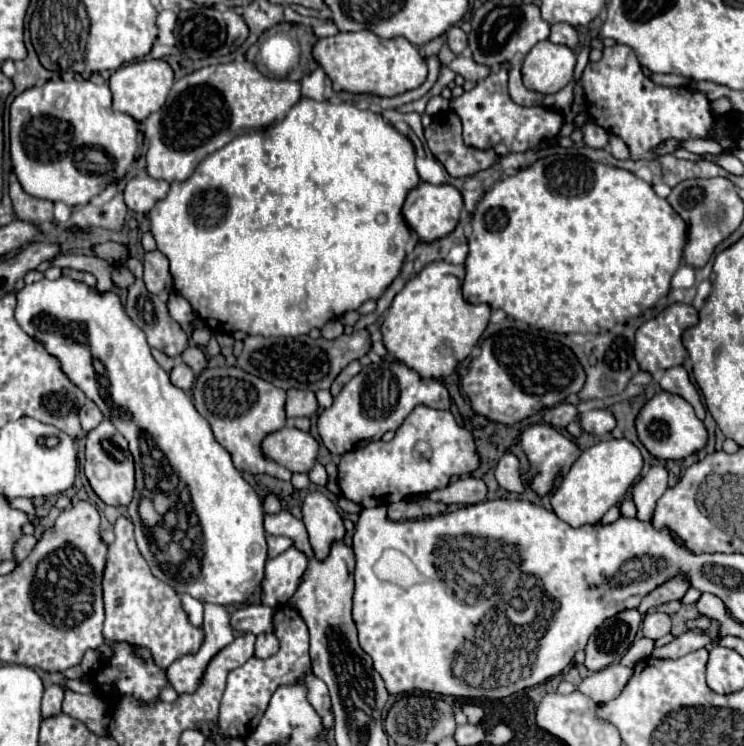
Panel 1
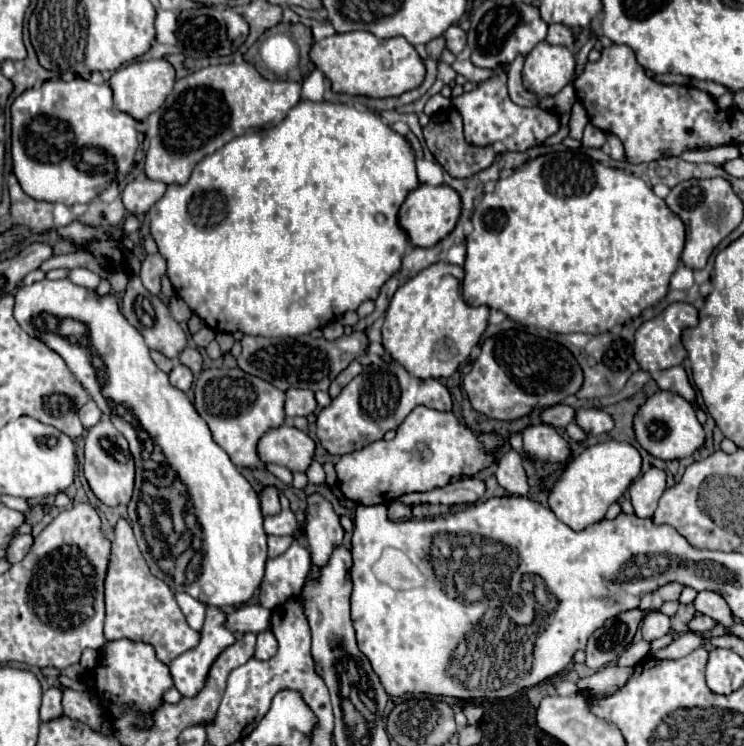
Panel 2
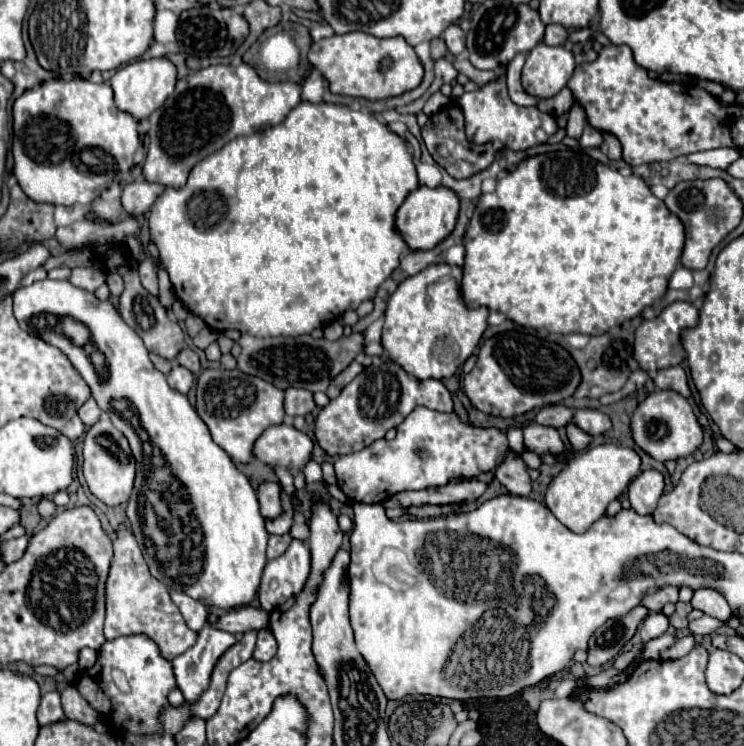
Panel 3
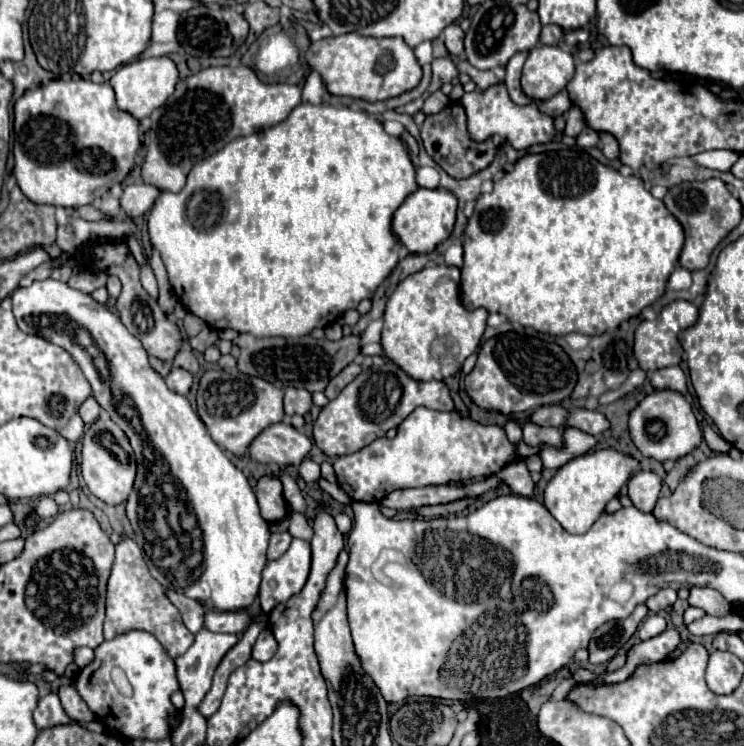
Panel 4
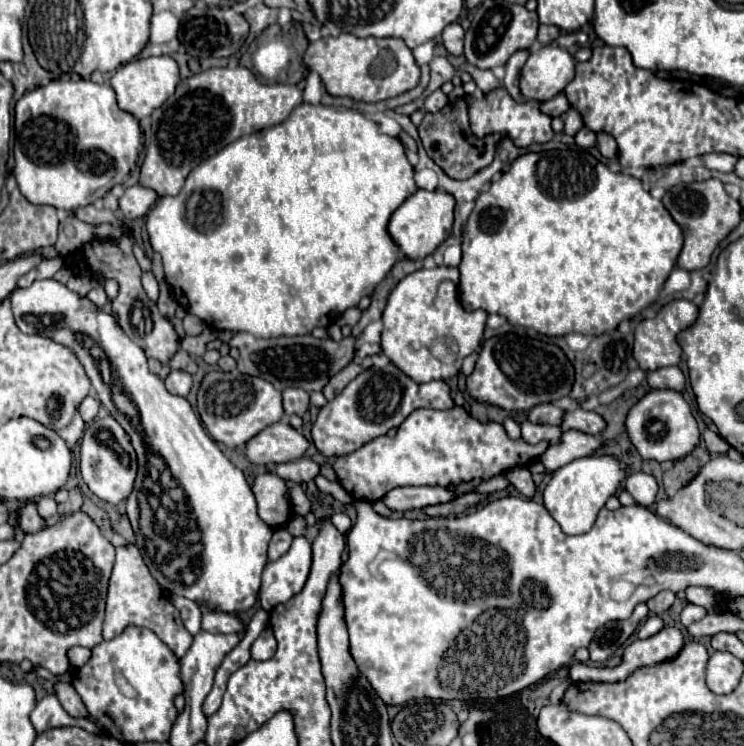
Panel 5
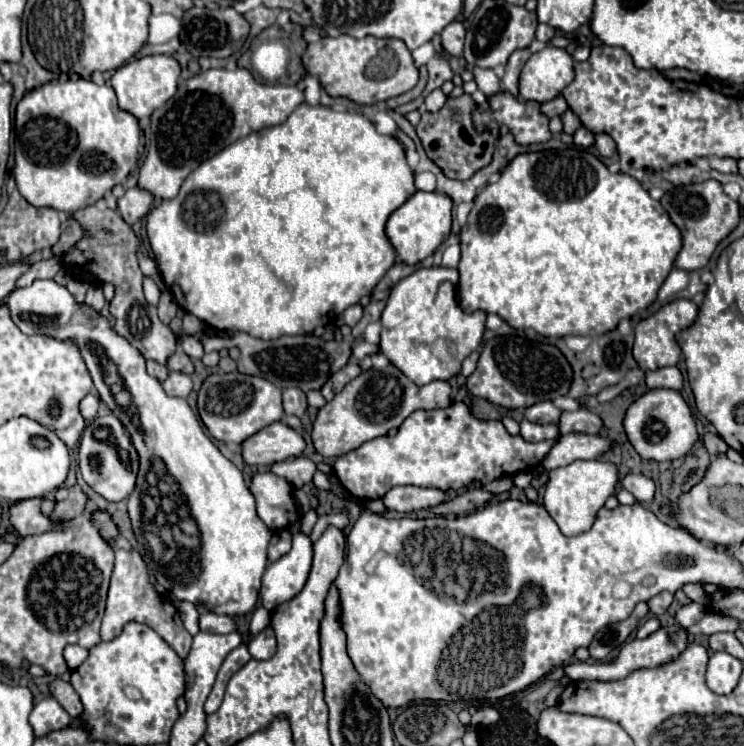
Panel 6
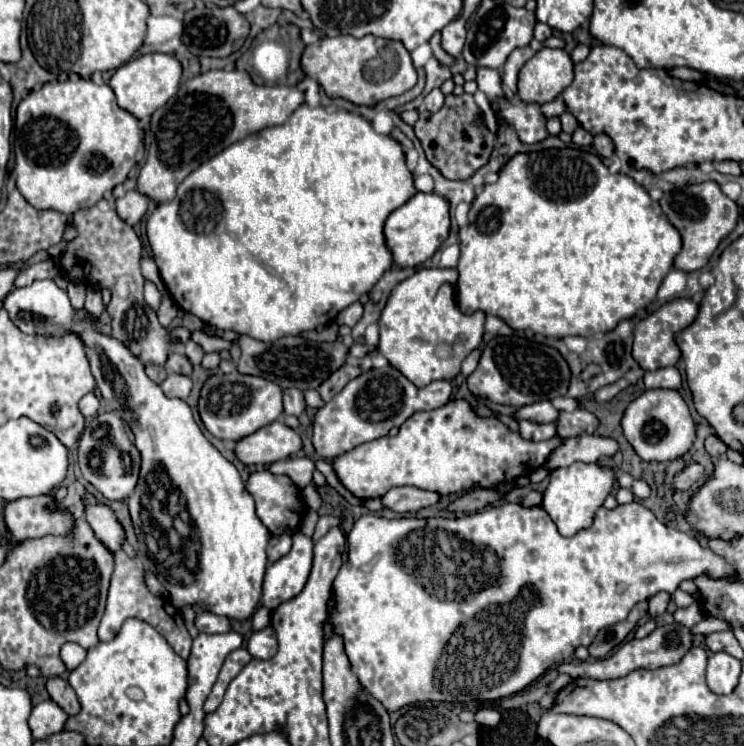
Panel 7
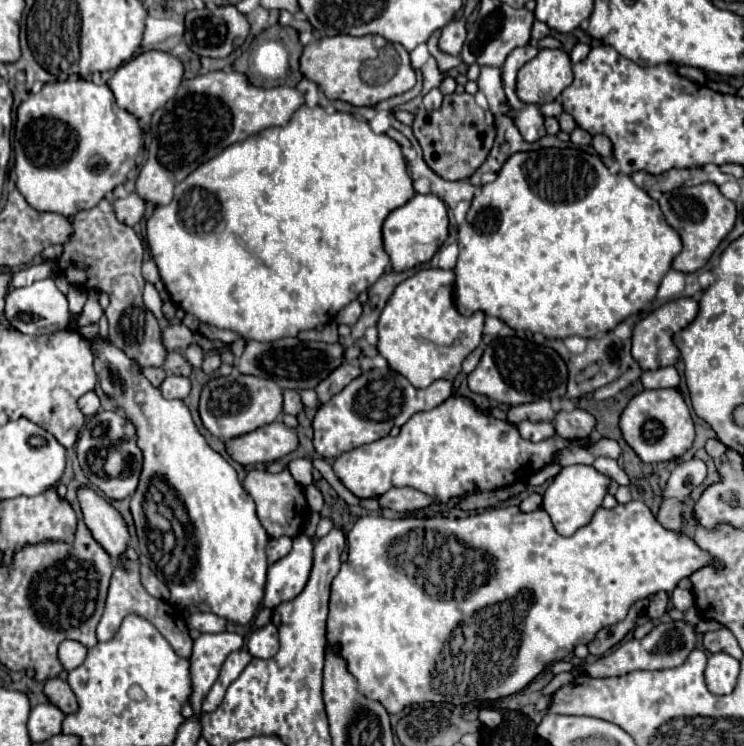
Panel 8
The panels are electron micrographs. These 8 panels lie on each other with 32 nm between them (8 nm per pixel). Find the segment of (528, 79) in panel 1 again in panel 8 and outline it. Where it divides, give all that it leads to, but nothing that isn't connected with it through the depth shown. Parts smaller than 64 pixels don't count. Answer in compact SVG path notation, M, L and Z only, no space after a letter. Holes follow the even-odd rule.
M542 48L518 72L516 94L526 104L554 102L572 84L572 62L564 50Z

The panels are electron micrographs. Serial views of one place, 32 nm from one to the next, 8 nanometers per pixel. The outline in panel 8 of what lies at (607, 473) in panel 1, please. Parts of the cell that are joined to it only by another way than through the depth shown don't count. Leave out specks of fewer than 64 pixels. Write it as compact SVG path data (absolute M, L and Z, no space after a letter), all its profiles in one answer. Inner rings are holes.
M574 464L574 466L566 466L562 468L550 482L548 490L544 492L544 502L542 508L550 514L552 522L556 526L564 526L562 532L568 536L572 536L578 528L586 526L594 512L602 506L604 496L608 494L608 486L610 486L610 476L598 472L594 466L586 466L586 464Z

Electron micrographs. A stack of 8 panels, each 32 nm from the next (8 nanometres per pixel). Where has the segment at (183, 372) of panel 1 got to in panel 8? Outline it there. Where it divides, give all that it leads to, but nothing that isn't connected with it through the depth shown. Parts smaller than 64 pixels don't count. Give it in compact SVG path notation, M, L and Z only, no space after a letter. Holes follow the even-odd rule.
M168 376L162 384L160 384L160 390L164 392L164 396L168 398L186 398L190 394L190 380L186 376Z

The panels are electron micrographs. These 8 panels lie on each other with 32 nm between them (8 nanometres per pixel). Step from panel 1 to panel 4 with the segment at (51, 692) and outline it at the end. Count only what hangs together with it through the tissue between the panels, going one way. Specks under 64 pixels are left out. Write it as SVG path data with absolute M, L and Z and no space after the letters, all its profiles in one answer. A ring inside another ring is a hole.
M50 692L44 698L40 698L38 708L34 712L34 720L38 728L50 728L52 724L68 724L70 718L66 716L58 694Z

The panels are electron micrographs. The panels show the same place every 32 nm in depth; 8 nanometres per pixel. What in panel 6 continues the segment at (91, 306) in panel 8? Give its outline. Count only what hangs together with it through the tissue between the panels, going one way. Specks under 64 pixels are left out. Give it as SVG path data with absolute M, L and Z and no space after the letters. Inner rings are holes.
M100 286L92 288L92 290L86 294L86 300L88 300L88 304L92 304L92 308L96 308L96 312L100 312L100 310L104 308L104 304L106 304L106 298L104 298L104 292L102 292Z

